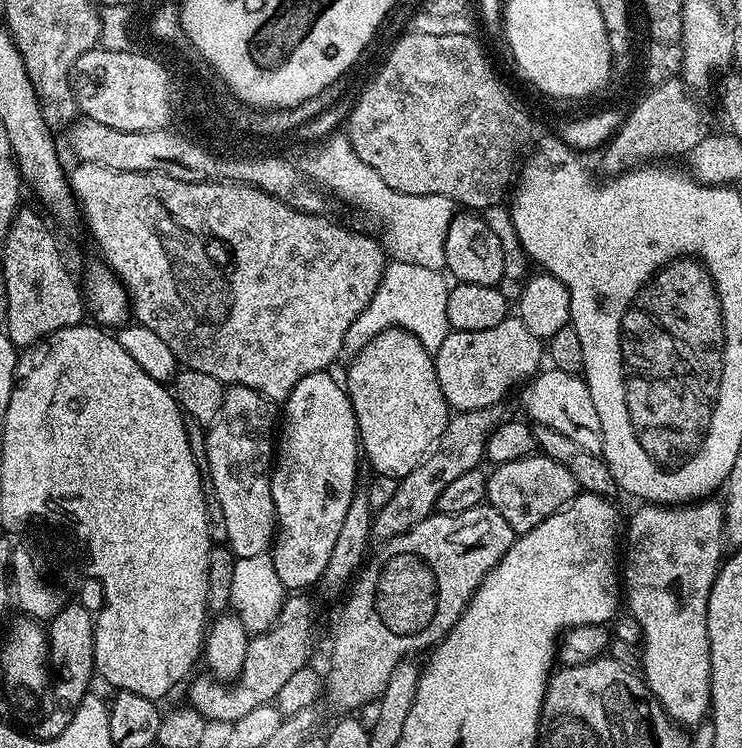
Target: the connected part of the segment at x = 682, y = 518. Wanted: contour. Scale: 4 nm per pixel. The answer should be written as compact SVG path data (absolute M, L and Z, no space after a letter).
M705 498L699 502L689 502L687 504L677 504L669 506L666 504L645 503L632 516L632 521L627 521L626 536L628 532L628 549L622 552L622 584L626 589L626 608L627 611L642 626L642 675L648 689L656 697L657 704L663 708L664 712L670 719L680 726L697 726L705 723L712 707L712 691L710 682L710 642L708 641L708 631L706 630L706 606L710 598L710 590L714 586L716 576L720 572L720 565L725 559L726 537L724 534L724 506L719 499Z

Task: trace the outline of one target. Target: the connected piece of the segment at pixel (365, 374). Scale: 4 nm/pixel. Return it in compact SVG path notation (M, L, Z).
M388 328L363 345L360 352L349 360L352 361L348 364L346 391L356 415L358 444L362 449L363 459L365 456L372 463L374 471L389 476L392 482L399 482L424 461L438 438L442 438L450 419L450 409L442 394L442 386L438 386L433 353L406 329Z

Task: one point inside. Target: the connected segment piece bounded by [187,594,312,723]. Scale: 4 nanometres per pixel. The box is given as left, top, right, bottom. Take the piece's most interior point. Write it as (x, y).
(273, 656)

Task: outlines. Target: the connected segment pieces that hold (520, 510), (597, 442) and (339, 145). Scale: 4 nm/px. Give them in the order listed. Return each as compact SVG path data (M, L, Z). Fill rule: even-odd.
M543 454L518 458L514 462L493 467L488 476L487 503L506 522L510 522L513 533L528 532L538 522L550 518L562 508L567 508L578 495L578 485L570 470Z
M549 367L541 371L527 388L528 397L524 400L524 408L528 411L529 421L566 434L571 441L582 446L583 450L599 453L603 449L602 422L598 422L598 410L594 410L594 398L590 398L590 390L583 375L566 374Z
M344 134L324 142L324 152L320 152L316 160L300 160L300 164L304 164L302 175L308 177L317 188L328 194L333 192L338 199L380 220L384 227L382 247L393 261L414 263L436 271L444 268L446 230L450 230L454 215L454 205L450 198L442 194L402 194L386 186L378 170L374 170L374 166L366 166L366 162L358 158L354 146Z

